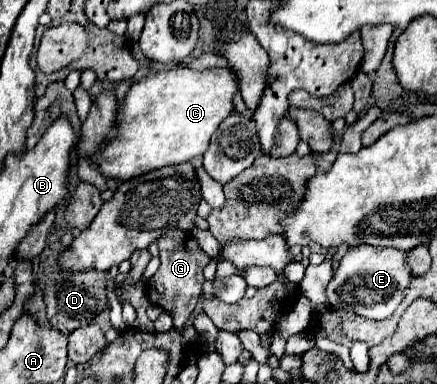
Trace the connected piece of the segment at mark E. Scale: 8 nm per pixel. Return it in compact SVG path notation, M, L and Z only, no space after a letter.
M364 244L364 248L350 248L340 260L338 270L326 286L328 304L336 310L340 306L348 312L356 312L360 316L372 320L384 320L392 316L398 304L404 298L404 290L410 280L410 268L406 264L406 252L396 248L376 248Z

